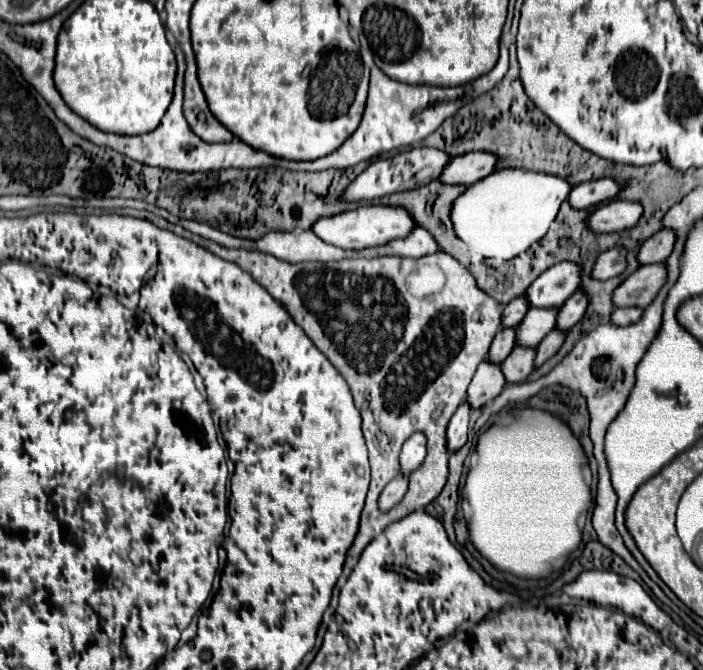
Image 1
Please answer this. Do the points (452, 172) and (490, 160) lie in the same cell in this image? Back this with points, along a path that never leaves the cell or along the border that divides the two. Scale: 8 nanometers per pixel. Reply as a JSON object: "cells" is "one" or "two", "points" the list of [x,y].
{"cells":"one","points":[[471,168]]}

